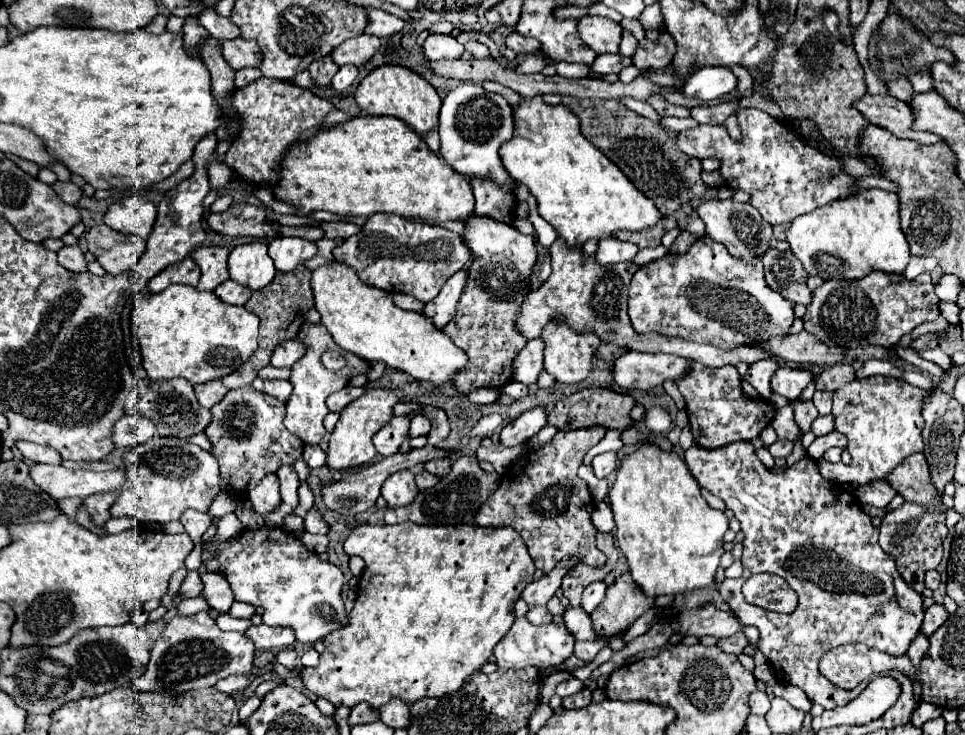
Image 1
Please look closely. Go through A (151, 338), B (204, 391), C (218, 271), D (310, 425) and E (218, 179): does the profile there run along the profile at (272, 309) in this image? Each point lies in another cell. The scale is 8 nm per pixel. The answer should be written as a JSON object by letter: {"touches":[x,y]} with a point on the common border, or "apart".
{"A":{"touches":[257,341]},"B":{"touches":[224,384]},"C":"apart","D":{"touches":[300,328]},"E":"apart"}

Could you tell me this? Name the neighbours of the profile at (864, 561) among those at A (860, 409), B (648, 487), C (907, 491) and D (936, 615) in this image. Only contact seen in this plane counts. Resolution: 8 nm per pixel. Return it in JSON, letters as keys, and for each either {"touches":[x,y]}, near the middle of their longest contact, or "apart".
{"A":{"touches":[828,479]},"B":{"touches":[692,474]},"C":"apart","D":{"touches":[922,618]}}

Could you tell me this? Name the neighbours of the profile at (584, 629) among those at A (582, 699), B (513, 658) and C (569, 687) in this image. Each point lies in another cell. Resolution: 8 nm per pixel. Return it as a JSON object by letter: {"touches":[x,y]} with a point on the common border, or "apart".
{"A":"apart","B":{"touches":[569,631]},"C":"apart"}

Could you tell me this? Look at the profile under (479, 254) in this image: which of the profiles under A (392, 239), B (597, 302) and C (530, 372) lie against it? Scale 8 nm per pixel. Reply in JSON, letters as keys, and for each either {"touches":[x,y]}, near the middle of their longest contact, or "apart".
{"A":{"touches":[468,251]},"B":{"touches":[516,318]},"C":{"touches":[515,358]}}

